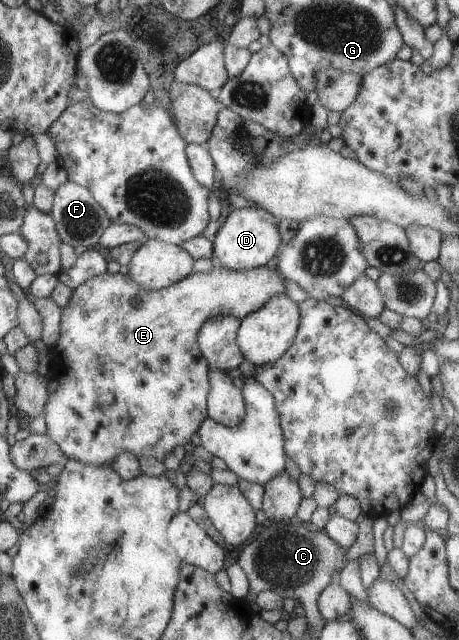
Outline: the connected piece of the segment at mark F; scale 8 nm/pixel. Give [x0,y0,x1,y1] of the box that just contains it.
[50,180,113,252]

